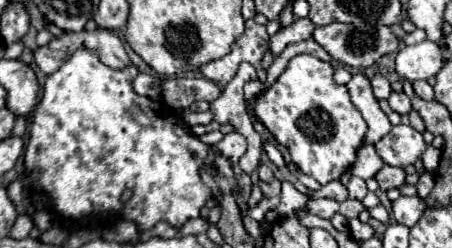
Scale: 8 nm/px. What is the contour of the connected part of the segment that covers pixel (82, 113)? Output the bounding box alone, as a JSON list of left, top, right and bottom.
[24,48,212,232]

